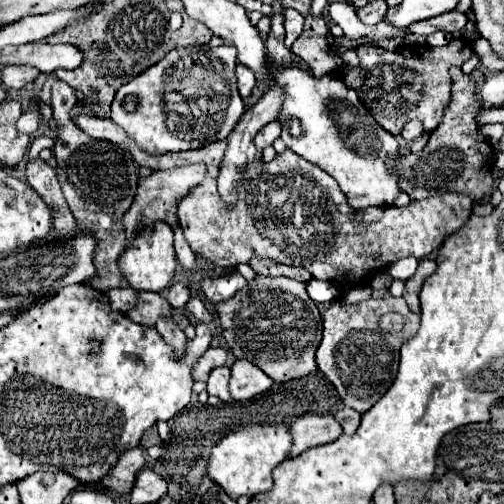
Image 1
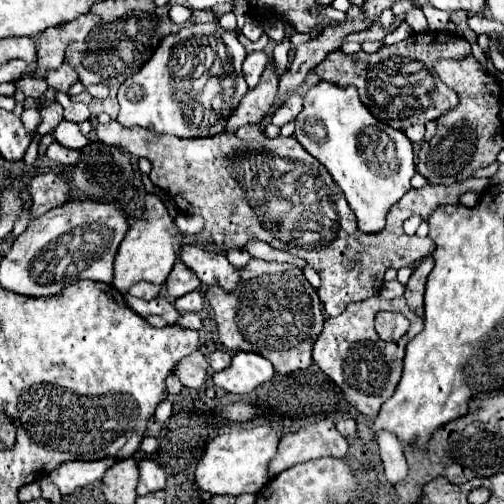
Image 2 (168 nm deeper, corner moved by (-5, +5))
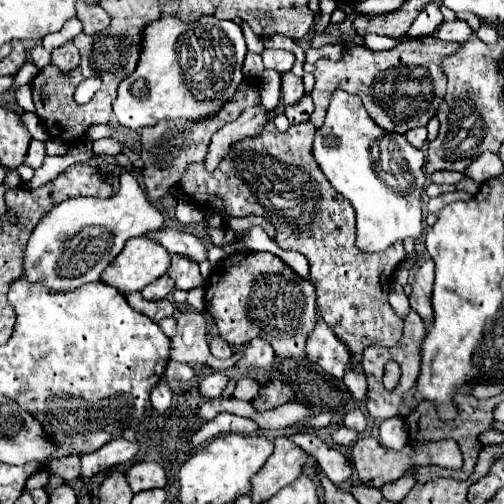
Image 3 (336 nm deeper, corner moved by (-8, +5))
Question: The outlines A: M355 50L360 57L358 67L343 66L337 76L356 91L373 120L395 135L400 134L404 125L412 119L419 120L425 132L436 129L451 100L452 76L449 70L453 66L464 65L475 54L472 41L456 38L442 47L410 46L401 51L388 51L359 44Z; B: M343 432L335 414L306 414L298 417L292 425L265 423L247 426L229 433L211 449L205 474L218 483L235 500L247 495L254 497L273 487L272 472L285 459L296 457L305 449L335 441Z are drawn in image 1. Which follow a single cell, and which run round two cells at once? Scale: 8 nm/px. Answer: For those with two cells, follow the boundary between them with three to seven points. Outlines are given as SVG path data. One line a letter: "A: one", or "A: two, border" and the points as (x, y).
A: one
B: two, border (289, 426), (292, 437), (289, 457)

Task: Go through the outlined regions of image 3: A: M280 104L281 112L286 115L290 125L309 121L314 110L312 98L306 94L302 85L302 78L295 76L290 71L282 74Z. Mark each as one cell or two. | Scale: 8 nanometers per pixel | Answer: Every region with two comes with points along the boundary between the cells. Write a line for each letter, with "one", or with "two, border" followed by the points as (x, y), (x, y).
A: two, border (307, 94), (295, 103), (285, 105), (282, 108)

